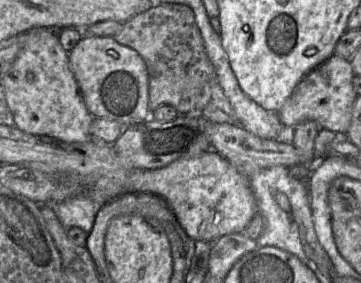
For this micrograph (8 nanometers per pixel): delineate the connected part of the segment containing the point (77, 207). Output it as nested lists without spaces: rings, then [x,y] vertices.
[[[79,195],[61,203],[48,205],[54,208],[58,219],[66,229],[79,227],[87,233],[91,231],[95,216],[102,206],[86,195]]]

